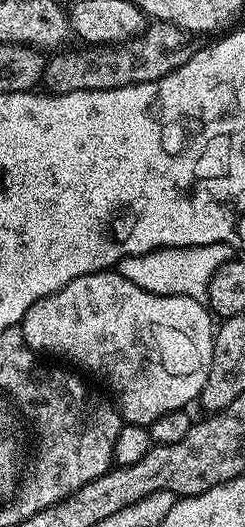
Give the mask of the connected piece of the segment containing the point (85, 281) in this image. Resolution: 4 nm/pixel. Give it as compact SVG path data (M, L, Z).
M110 270L80 276L52 296L36 300L22 317L20 325L31 350L67 358L75 362L70 364L87 375L106 377L115 390L112 398L123 423L131 426L148 428L152 420L164 416L164 412L187 409L191 405L189 402L201 395L204 380L208 380L208 368L212 368L216 322L201 301L182 295L153 295Z

